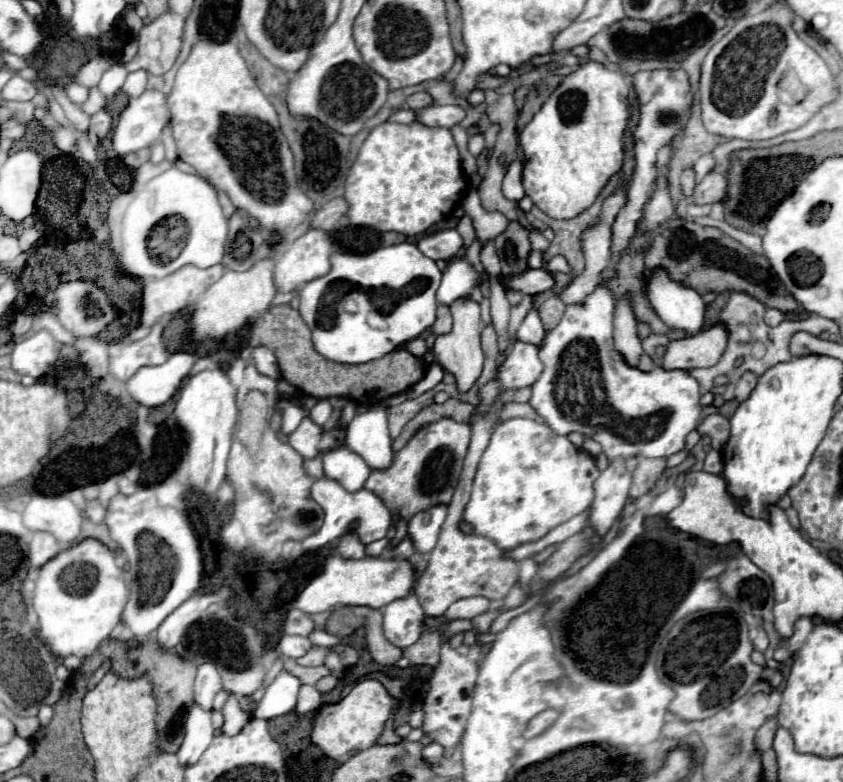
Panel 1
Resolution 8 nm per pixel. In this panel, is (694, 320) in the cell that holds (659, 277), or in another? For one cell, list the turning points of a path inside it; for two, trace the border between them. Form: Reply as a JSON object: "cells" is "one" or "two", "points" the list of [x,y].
{"cells":"one","points":[[676,297]]}

